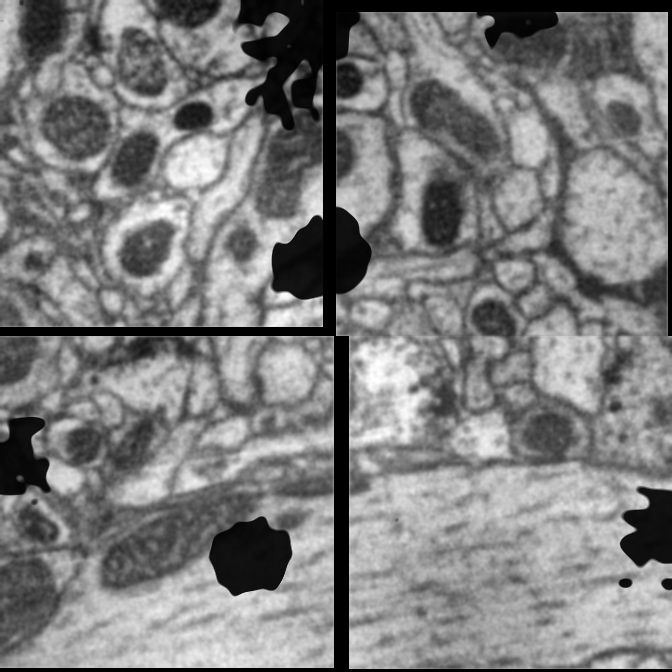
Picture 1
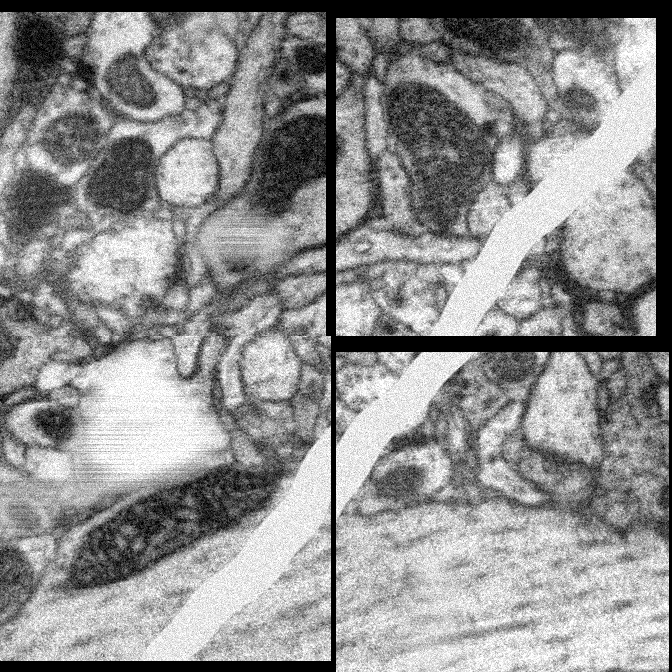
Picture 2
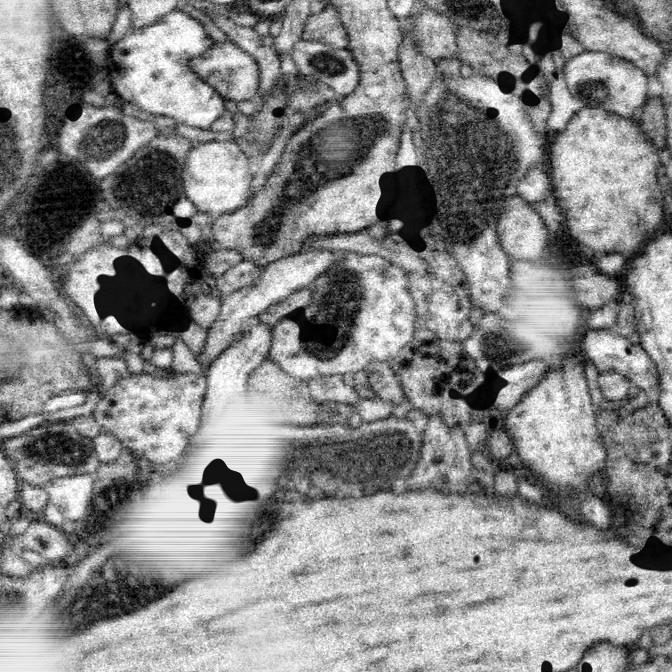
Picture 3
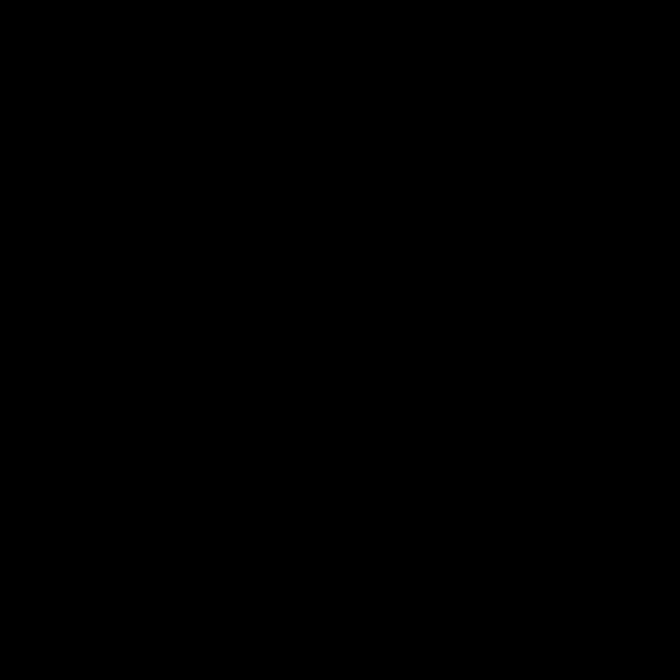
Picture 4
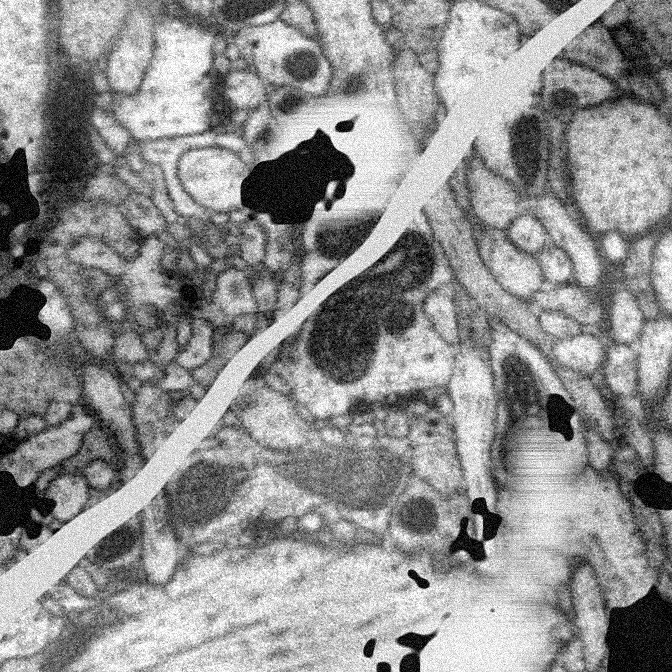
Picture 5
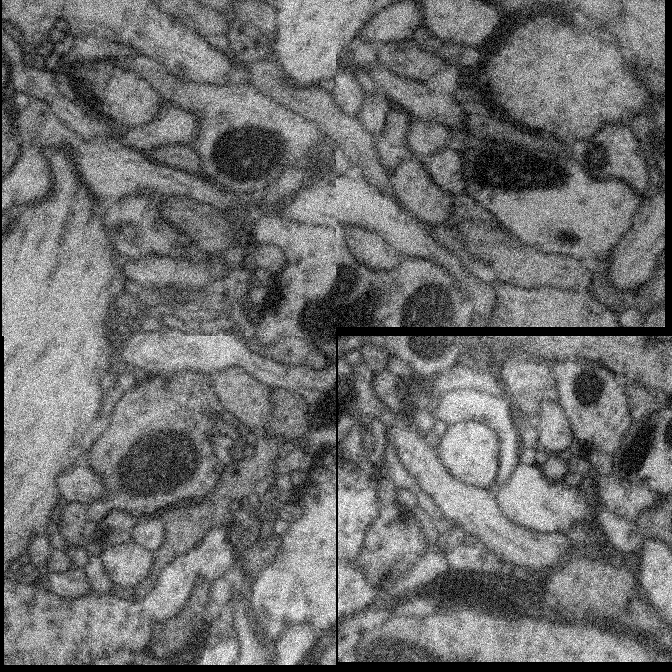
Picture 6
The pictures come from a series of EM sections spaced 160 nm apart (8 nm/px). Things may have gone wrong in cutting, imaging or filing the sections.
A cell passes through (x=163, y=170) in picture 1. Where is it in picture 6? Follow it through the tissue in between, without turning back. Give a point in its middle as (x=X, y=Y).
(x=469, y=449)

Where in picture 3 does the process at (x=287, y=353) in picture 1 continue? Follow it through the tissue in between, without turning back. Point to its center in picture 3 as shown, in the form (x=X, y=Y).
(x=274, y=397)

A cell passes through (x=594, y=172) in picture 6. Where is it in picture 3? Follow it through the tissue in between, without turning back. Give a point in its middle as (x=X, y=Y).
(x=598, y=79)

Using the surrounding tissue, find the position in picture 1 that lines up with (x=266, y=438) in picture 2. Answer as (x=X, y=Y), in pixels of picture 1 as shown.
(x=283, y=458)

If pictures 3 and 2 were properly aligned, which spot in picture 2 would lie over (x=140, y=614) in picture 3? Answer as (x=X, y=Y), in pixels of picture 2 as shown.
(x=123, y=592)

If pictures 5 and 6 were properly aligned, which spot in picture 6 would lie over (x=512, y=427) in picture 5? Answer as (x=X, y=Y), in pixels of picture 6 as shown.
(x=282, y=167)

